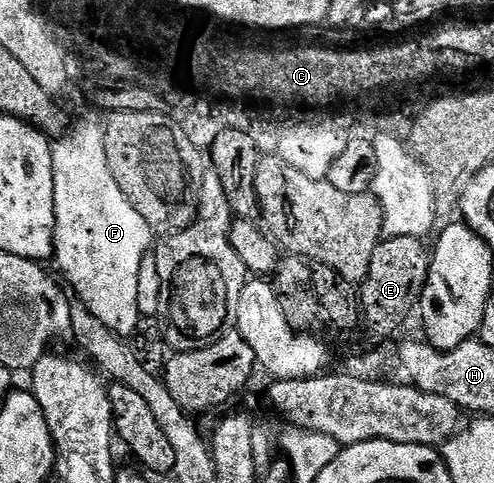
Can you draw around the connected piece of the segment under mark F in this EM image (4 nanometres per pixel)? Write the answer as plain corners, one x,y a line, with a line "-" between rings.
98,122
96,123
80,123
76,128
73,126
71,131
68,134
65,134
63,137
57,138
55,142
52,143
52,164
54,165
54,213
56,214
56,232
54,233
54,263
57,263
60,266
60,271
65,275
66,278
72,282
71,290
74,292
76,290
76,295
79,302
86,308
90,309
90,313
94,313
94,317
98,317
98,321
102,321
102,325
106,325
106,329
110,329
114,332
114,334
121,337
132,337
135,336
136,326
138,325
138,321
142,318
140,314
140,310
138,309
138,273
142,269
142,261
150,254
150,248
154,243
154,236
152,230
150,229
150,225
146,225
146,221
142,221
142,213
138,213
138,209
134,209
134,205
130,205
130,201
125,195
122,193
122,189
118,189
118,181
114,181
114,173
110,173
110,169
108,168
108,162
106,161
106,149
104,148
104,129
103,126

